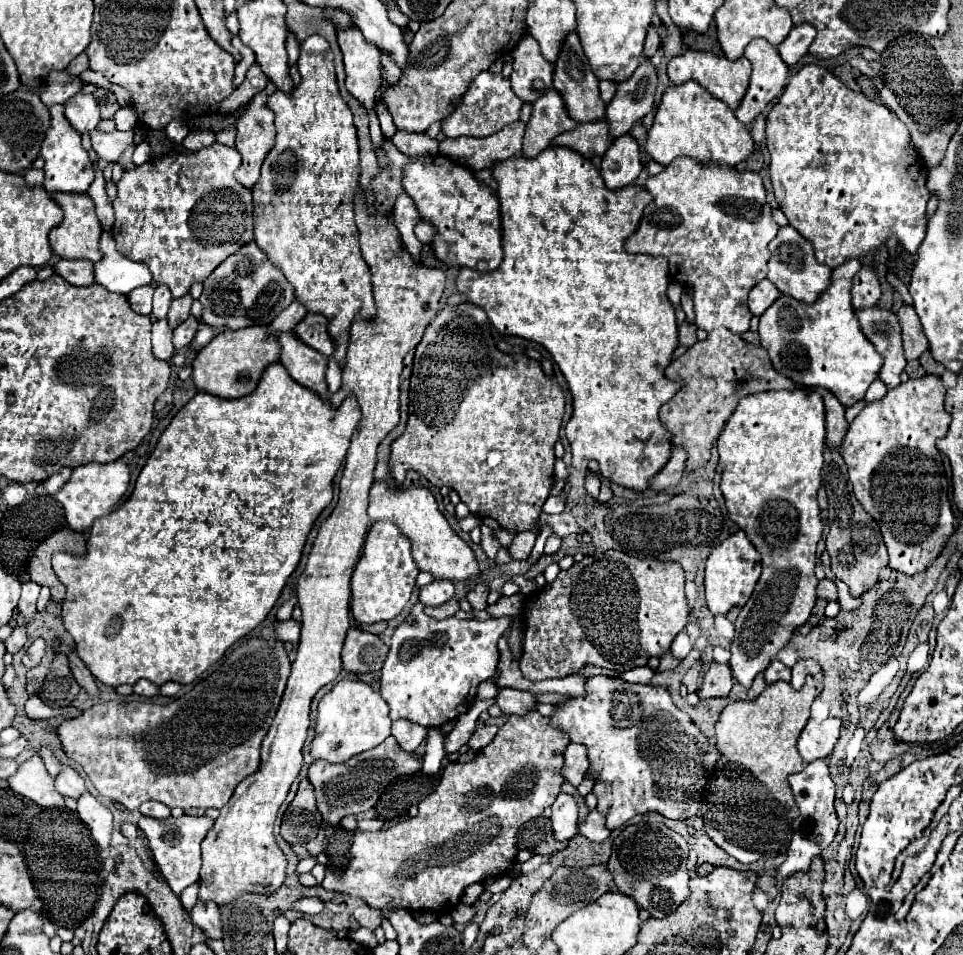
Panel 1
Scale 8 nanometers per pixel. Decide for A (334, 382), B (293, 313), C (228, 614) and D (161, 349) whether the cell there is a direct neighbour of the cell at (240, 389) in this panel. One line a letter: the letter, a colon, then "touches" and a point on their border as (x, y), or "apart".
A: apart
B: touches (270, 335)
C: touches (240, 396)
D: apart

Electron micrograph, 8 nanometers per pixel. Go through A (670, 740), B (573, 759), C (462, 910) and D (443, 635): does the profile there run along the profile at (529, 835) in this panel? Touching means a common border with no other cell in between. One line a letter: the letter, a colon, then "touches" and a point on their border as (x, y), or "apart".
A: apart
B: apart
C: apart
D: apart

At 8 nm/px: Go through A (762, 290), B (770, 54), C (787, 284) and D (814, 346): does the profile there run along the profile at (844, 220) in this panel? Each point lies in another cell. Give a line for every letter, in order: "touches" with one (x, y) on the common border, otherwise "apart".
A: apart
B: touches (784, 88)
C: touches (812, 247)
D: touches (846, 260)

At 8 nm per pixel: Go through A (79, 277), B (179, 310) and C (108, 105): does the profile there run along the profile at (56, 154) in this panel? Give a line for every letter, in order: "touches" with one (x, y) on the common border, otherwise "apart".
A: apart
B: apart
C: apart

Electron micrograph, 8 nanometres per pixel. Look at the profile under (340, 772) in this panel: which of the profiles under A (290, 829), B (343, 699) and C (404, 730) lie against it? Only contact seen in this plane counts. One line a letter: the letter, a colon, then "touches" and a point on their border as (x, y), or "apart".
A: touches (316, 800)
B: touches (353, 755)
C: touches (399, 745)

